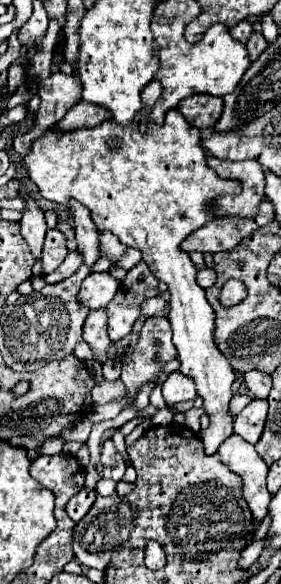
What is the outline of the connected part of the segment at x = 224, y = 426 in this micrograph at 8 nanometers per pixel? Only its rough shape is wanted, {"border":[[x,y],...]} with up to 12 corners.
{"border":[[156,97],[120,125],[46,129],[20,161],[168,285],[180,373],[234,433],[234,373],[180,243],[242,191]]}

